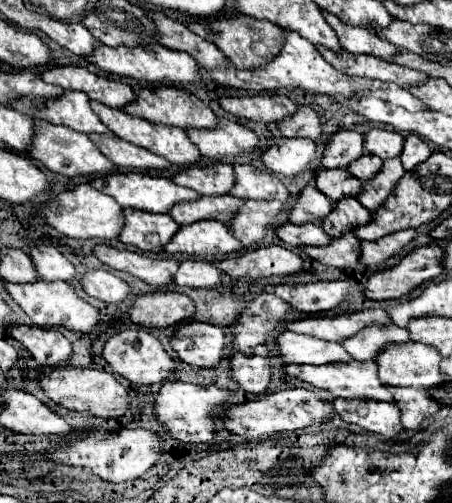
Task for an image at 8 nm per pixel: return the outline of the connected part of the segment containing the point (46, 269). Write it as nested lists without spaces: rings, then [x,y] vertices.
[[[37,246],[29,252],[39,276],[49,282],[71,282],[73,278],[79,278],[77,268],[53,246]]]

